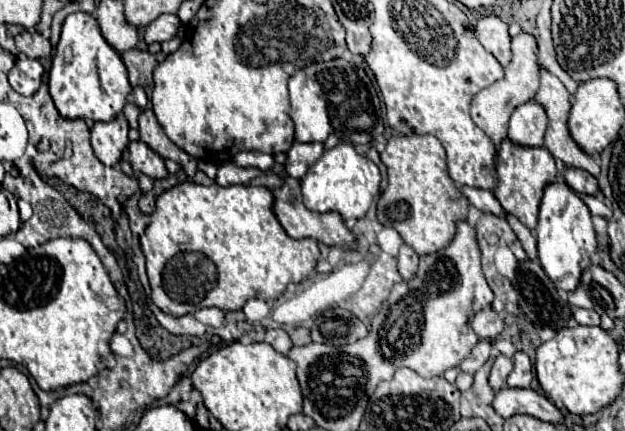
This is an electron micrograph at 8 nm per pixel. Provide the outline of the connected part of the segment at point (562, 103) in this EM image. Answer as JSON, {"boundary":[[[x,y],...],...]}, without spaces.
{"boundary":[[[541,69],[539,71],[539,77],[541,77],[541,87],[535,95],[535,101],[541,103],[545,107],[545,113],[547,113],[547,129],[545,129],[545,147],[549,149],[549,153],[555,157],[555,159],[561,159],[561,161],[571,161],[573,167],[577,169],[585,169],[589,171],[593,177],[599,175],[599,163],[587,155],[585,151],[581,151],[577,147],[577,143],[571,139],[569,135],[569,129],[567,129],[567,115],[569,115],[569,109],[571,109],[571,95],[567,93],[565,85],[555,77],[551,75],[549,71]]]}

